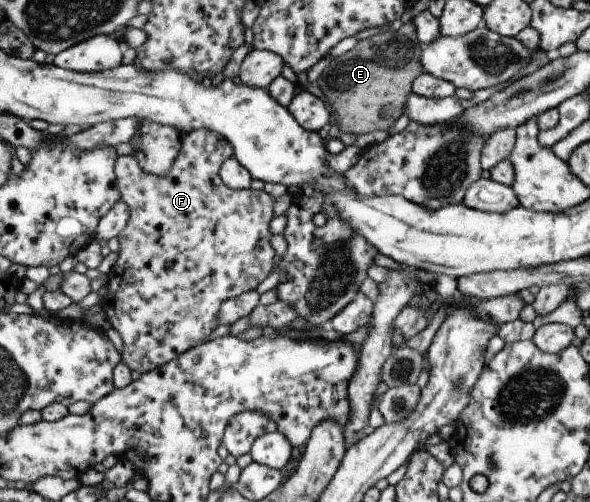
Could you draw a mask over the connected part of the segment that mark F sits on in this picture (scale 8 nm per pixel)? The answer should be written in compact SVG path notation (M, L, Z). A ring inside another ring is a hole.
M197 129L180 137L180 147L165 175L145 174L135 157L115 159L114 177L119 201L129 209L125 228L119 235L117 261L101 291L100 317L106 317L123 343L120 361L139 374L152 371L197 346L219 325L217 311L227 299L255 290L271 271L275 253L269 245L269 222L275 199L265 191L231 190L219 178L219 167L232 157L231 147L213 131Z

